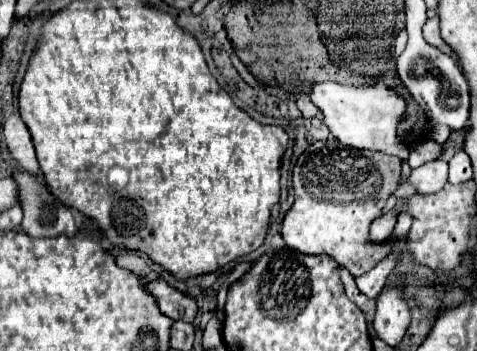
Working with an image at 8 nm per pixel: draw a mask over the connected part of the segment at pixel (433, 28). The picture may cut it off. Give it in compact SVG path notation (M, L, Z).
M433 16L433 18L427 20L427 24L425 24L425 28L423 28L423 36L425 36L425 40L427 40L431 46L439 48L441 52L449 54L451 58L457 58L455 52L441 40L441 34L439 34L439 18L437 18L437 16Z

